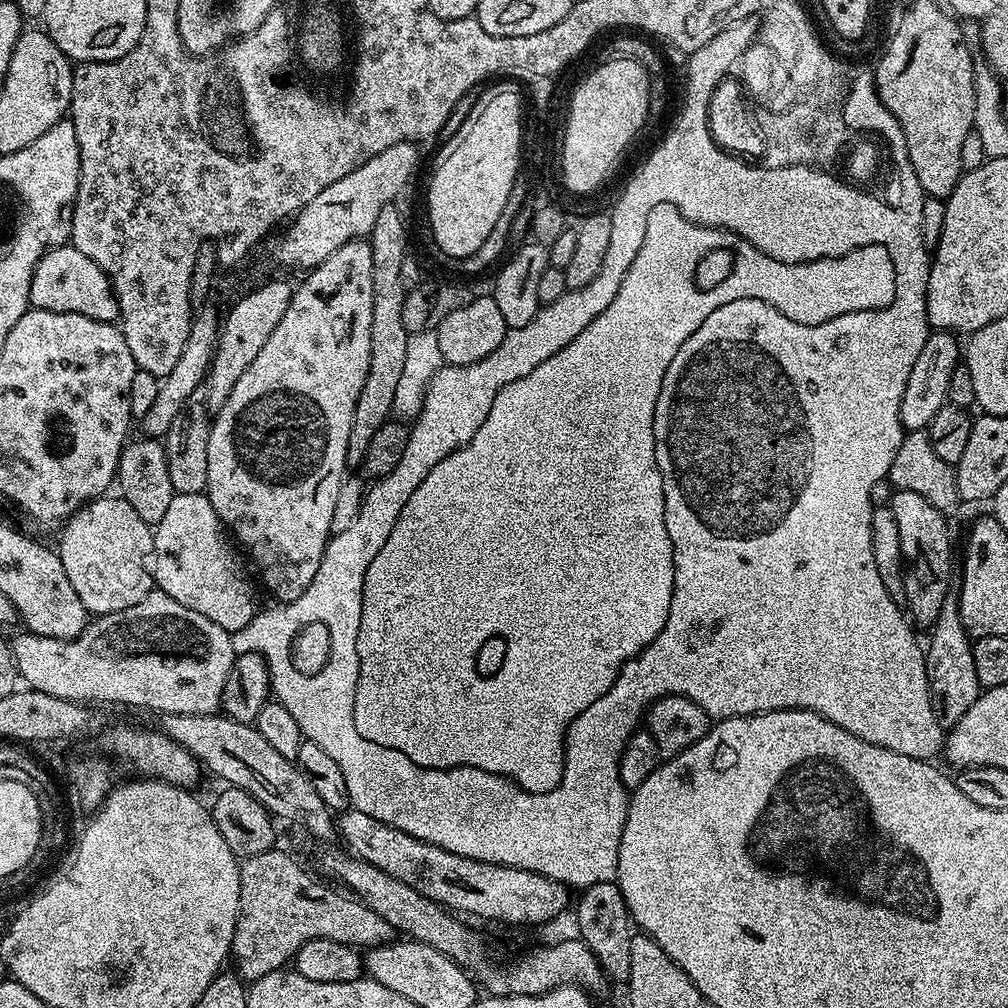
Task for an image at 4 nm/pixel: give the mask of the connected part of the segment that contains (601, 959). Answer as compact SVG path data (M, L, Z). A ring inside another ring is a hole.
M598 882L594 886L583 889L579 893L580 901L576 904L576 928L579 939L592 951L594 958L600 964L605 977L609 981L627 981L630 974L630 942L634 935L634 925L631 916L628 915L628 907L622 898L622 890L615 882Z

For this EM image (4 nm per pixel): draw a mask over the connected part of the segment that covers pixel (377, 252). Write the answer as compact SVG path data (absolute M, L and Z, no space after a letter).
M395 203L382 206L378 218L374 221L372 233L366 238L370 246L370 254L374 254L374 306L370 314L370 370L366 370L366 382L362 382L362 394L358 394L358 402L354 402L354 422L350 422L350 442L346 446L346 462L348 468L359 469L366 458L366 450L370 448L370 438L378 434L380 427L392 416L394 393L398 381L402 379L402 369L406 362L406 342L410 333L402 322L402 304L406 290L402 286L401 267L404 259L410 255L408 248L408 228L404 225L404 216L396 209Z

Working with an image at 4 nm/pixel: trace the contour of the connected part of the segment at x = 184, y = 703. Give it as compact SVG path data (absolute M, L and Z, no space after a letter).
M153 590L148 596L142 598L140 602L129 606L116 613L106 613L97 615L91 622L85 623L82 629L73 640L59 640L53 636L39 636L27 630L20 630L16 637L11 637L10 647L12 656L16 659L16 670L21 681L24 680L29 689L42 694L54 694L54 698L63 700L78 700L81 702L100 702L96 700L109 700L112 704L129 704L132 708L149 708L155 714L208 714L215 716L222 708L222 694L226 686L226 678L232 669L232 663L236 660L237 653L232 645L232 637L229 632L222 630L210 618L202 618L202 614L197 614L195 610L189 610L187 606L182 606L182 602L174 602L164 592Z

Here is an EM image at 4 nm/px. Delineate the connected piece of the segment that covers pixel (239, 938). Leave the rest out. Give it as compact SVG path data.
M274 846L268 852L243 857L240 866L240 893L238 894L238 914L234 926L231 955L236 956L235 975L245 982L262 978L271 972L279 972L284 964L295 957L296 952L306 942L314 938L330 938L334 942L348 944L357 950L377 948L380 944L391 944L394 929L386 918L381 918L370 910L370 906L360 903L351 895L343 896L332 888L327 888L320 880L315 880L298 861Z

